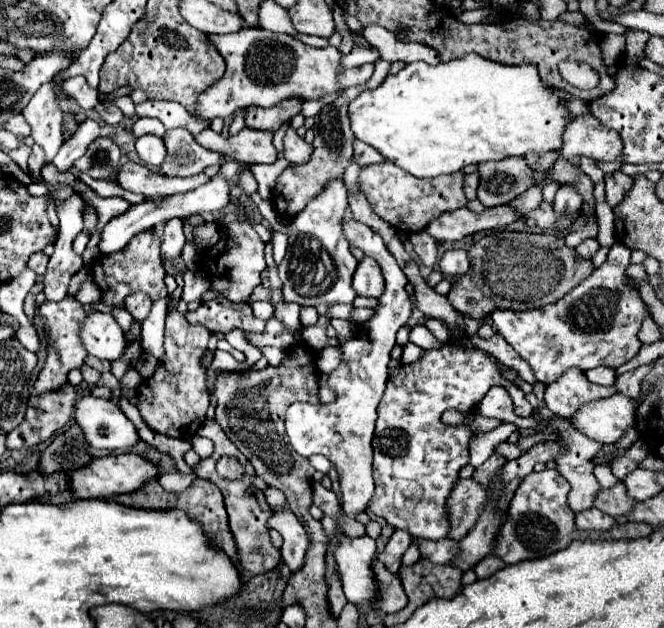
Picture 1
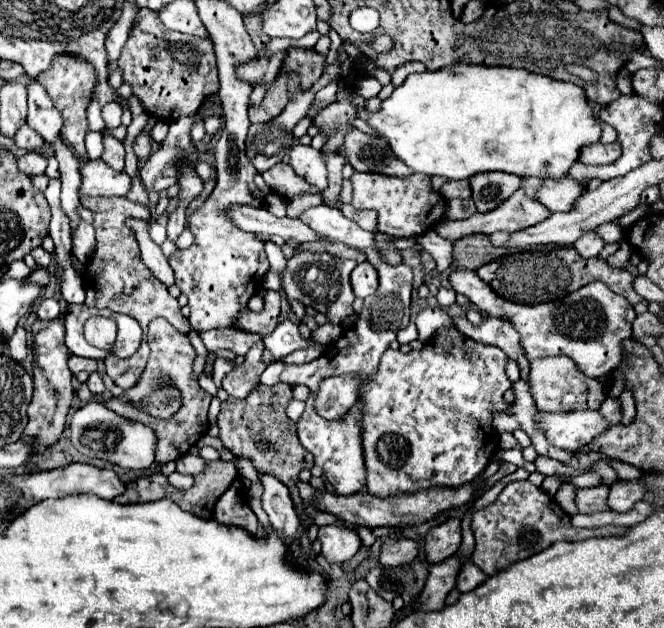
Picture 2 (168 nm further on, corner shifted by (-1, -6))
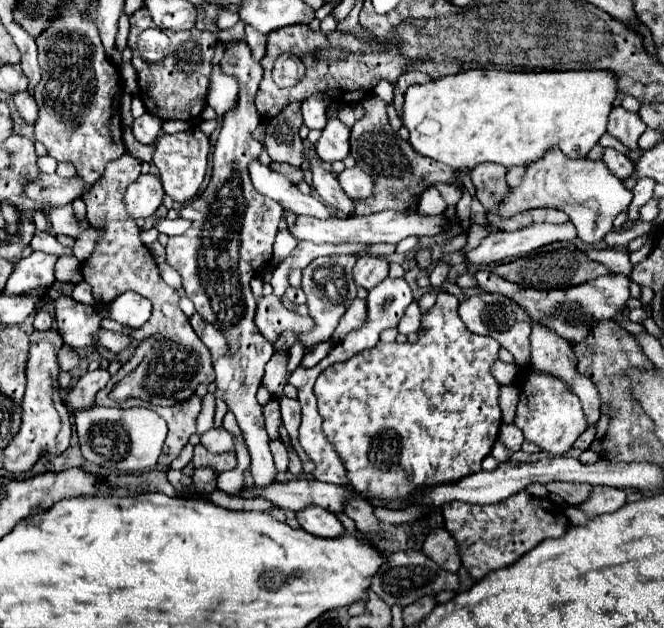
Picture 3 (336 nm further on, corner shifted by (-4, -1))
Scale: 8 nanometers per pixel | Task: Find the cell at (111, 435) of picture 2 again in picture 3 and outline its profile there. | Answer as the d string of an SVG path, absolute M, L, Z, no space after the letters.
M93 407L75 415L81 453L87 461L107 467L117 473L145 471L157 465L163 441L167 437L167 423L147 407Z

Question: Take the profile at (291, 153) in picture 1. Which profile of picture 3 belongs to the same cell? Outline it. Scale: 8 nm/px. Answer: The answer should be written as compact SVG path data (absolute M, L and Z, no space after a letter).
M309 159L309 161L311 161L311 171L313 171L313 187L315 187L317 195L327 205L331 205L339 213L343 213L345 217L351 217L355 213L355 205L345 195L339 181L335 179L335 175L331 171L325 171L325 167L323 167L323 163L319 159Z

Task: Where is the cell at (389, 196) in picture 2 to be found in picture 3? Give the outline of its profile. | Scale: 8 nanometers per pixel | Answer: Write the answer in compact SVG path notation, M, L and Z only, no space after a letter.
M359 167L343 169L341 173L337 173L337 181L351 199L365 199L373 191L371 177L365 171L361 171Z

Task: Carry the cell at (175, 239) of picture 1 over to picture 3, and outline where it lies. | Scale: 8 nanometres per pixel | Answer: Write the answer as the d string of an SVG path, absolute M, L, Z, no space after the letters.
M191 127L187 131L173 133L173 135L161 135L157 139L153 163L159 169L159 179L163 183L165 193L173 201L185 203L199 193L207 173L207 157L209 157L209 137L199 127Z

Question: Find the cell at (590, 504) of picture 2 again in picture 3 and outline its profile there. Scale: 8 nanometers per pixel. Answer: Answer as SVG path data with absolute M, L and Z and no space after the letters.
M551 481L545 485L549 493L555 493L559 497L565 499L565 503L569 505L577 505L577 503L583 503L589 493L591 493L591 487L585 485L585 483L565 483L565 481Z

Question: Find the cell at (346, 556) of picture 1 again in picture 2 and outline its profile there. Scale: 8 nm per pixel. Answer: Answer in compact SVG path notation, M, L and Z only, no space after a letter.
M340 524L320 526L318 538L322 542L322 554L330 564L348 562L362 546L360 536L354 530L342 528Z

